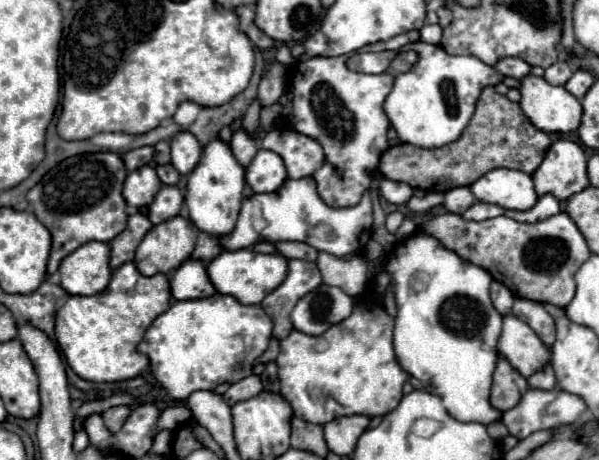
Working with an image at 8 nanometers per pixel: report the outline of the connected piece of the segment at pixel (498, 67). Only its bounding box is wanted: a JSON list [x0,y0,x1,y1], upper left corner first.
[493,57,531,79]

